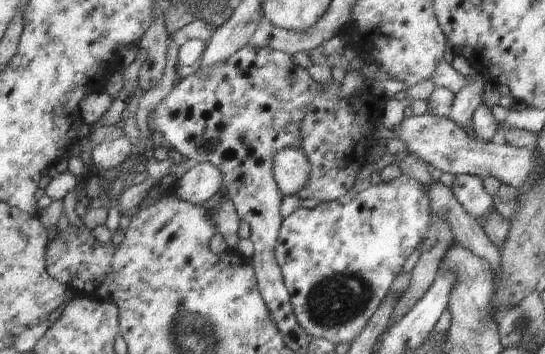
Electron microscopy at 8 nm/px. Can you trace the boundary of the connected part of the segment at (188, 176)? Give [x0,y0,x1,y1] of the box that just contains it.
[171,163,225,205]

